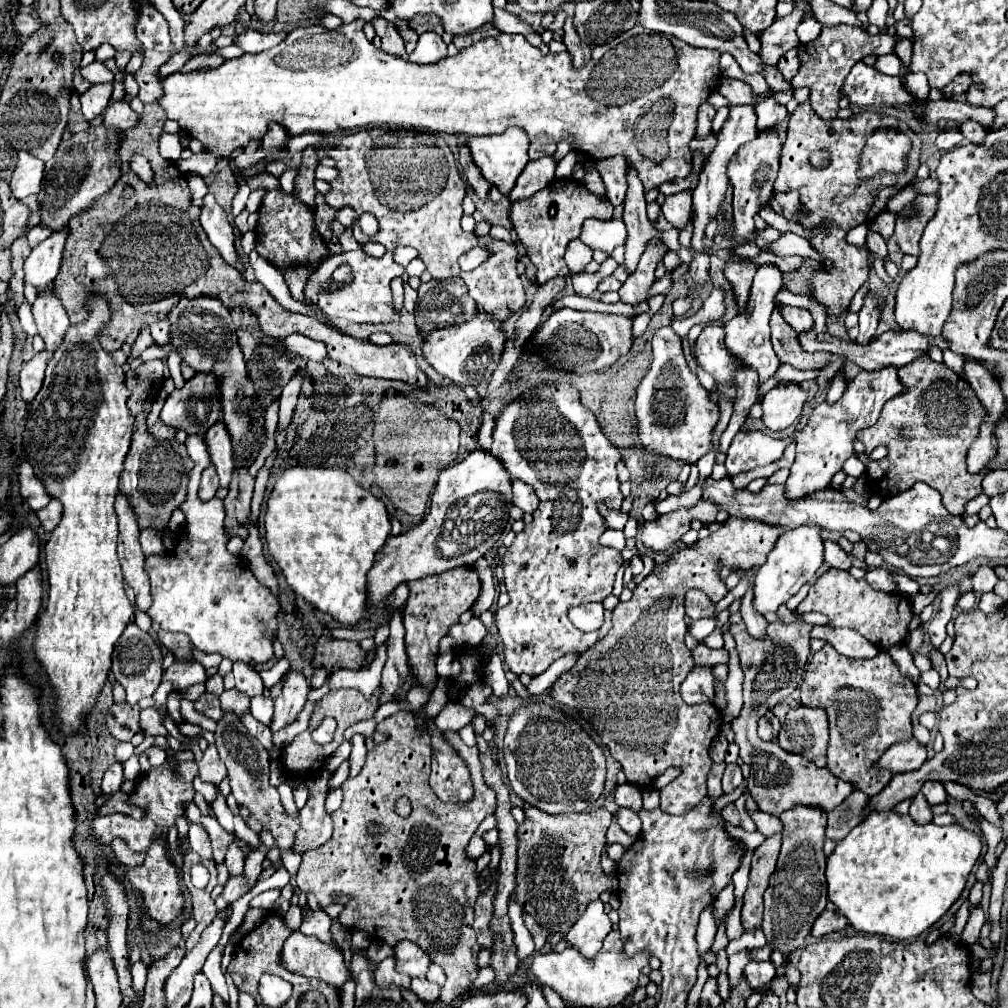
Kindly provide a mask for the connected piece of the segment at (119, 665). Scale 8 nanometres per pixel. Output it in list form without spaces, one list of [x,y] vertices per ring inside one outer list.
[[[129,624],[129,626],[125,628],[125,632],[121,634],[121,638],[117,640],[117,646],[115,646],[115,652],[113,652],[111,672],[115,674],[117,682],[125,688],[125,692],[127,692],[127,702],[129,702],[131,706],[135,706],[139,698],[151,696],[151,694],[155,692],[155,688],[159,686],[161,676],[163,676],[161,662],[163,662],[163,654],[161,654],[161,650],[155,646],[151,634],[139,630],[137,624]]]

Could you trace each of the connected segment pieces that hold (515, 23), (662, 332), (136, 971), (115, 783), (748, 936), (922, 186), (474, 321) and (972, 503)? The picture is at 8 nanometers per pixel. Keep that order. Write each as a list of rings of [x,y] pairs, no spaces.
[[[495,8],[495,18],[493,18],[493,24],[495,28],[499,28],[501,32],[517,32],[517,34],[523,34],[533,46],[541,46],[543,44],[543,38],[539,34],[535,34],[533,26],[525,24],[521,18],[509,14],[507,10],[501,10],[501,8]]]
[[[663,326],[653,334],[653,362],[651,370],[637,386],[635,412],[639,418],[639,444],[647,452],[697,462],[711,450],[711,430],[719,420],[719,406],[709,400],[707,390],[687,368],[681,338],[671,326]]]
[[[143,962],[131,966],[131,976],[133,976],[133,988],[137,988],[135,994],[143,994],[145,982],[147,982],[147,966]]]
[[[121,764],[109,766],[105,770],[103,782],[101,782],[101,796],[105,796],[105,798],[113,796],[115,792],[121,790],[121,784],[123,784],[123,766]]]
[[[757,928],[757,930],[751,930],[751,932],[743,932],[743,936],[739,940],[733,940],[727,944],[727,956],[739,952],[739,950],[745,950],[745,948],[763,948],[767,944],[765,936],[763,936],[763,930]]]
[[[927,178],[927,180],[913,180],[911,186],[917,190],[917,194],[935,194],[939,188],[939,182]]]
[[[475,312],[469,322],[457,324],[457,326],[447,326],[447,328],[437,328],[425,338],[425,358],[427,362],[445,378],[453,380],[455,384],[461,386],[477,386],[489,382],[491,374],[495,372],[501,354],[503,354],[503,344],[505,344],[505,330],[503,324],[493,318],[489,312]]]
[[[979,494],[979,496],[975,496],[973,500],[969,500],[967,504],[965,504],[965,510],[963,510],[963,516],[965,514],[977,514],[983,506],[987,506],[989,504],[989,498],[985,496],[985,494]]]

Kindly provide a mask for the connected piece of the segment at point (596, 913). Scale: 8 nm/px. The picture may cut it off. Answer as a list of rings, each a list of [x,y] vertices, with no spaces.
[[[595,900],[587,906],[585,914],[575,922],[575,926],[565,934],[567,942],[575,946],[585,958],[593,958],[611,932],[611,922],[603,908],[601,900]]]

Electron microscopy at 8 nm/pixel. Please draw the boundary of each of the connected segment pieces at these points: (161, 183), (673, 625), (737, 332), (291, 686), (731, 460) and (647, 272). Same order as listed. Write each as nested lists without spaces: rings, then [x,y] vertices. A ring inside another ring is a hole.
[[[157,102],[145,104],[139,122],[121,134],[121,146],[117,150],[121,156],[121,178],[105,194],[105,198],[99,198],[87,212],[69,222],[69,236],[63,250],[61,270],[53,282],[53,294],[57,294],[63,308],[67,310],[71,324],[81,324],[89,316],[87,302],[93,294],[105,296],[109,302],[111,320],[109,326],[97,334],[97,338],[109,352],[121,348],[123,342],[133,344],[143,326],[165,320],[167,312],[177,306],[179,298],[213,296],[229,310],[251,310],[259,320],[261,332],[267,336],[281,338],[301,332],[313,340],[325,342],[327,356],[331,360],[353,368],[361,376],[405,380],[423,388],[427,384],[427,376],[417,366],[417,358],[409,346],[375,346],[369,340],[349,336],[325,322],[319,322],[317,318],[289,312],[279,306],[279,302],[259,282],[247,282],[239,270],[229,266],[221,254],[217,254],[217,248],[211,246],[205,230],[199,224],[201,210],[191,204],[185,174],[181,174],[173,162],[159,156],[157,144],[163,134],[165,120],[165,112]],[[133,152],[143,154],[151,162],[155,172],[153,186],[145,186],[145,182],[141,182],[141,178],[129,170],[129,156]],[[125,184],[131,184],[135,194],[121,202]]]
[[[729,518],[723,528],[713,532],[705,540],[697,540],[693,546],[679,550],[665,568],[657,570],[655,574],[649,574],[641,584],[635,586],[633,598],[629,602],[619,602],[613,610],[613,628],[611,632],[591,646],[587,652],[577,656],[575,666],[561,674],[557,682],[551,688],[551,698],[555,706],[567,706],[575,714],[579,714],[591,728],[597,732],[599,742],[609,746],[611,756],[621,764],[627,782],[635,784],[639,788],[649,788],[667,768],[681,768],[681,774],[661,788],[661,810],[667,810],[669,814],[685,814],[689,806],[697,806],[701,798],[707,794],[707,774],[713,766],[713,760],[709,756],[709,748],[721,732],[721,714],[719,710],[707,702],[689,706],[683,702],[679,694],[681,682],[687,678],[687,674],[695,668],[695,662],[691,658],[691,652],[687,650],[683,636],[687,632],[685,628],[685,608],[683,608],[683,596],[689,588],[701,588],[713,602],[721,600],[725,596],[725,586],[717,574],[717,564],[727,564],[729,568],[759,568],[767,552],[773,550],[777,538],[783,534],[781,528],[761,524],[757,520],[749,518]]]
[[[773,264],[759,266],[757,274],[753,278],[753,288],[751,288],[749,306],[747,306],[745,314],[735,316],[733,320],[725,322],[725,346],[727,346],[729,354],[733,354],[733,358],[737,358],[739,362],[745,362],[745,366],[749,366],[751,370],[757,370],[761,384],[765,380],[769,380],[779,368],[779,358],[769,340],[769,316],[775,306],[775,296],[781,288],[783,288],[781,270]]]
[[[299,672],[285,674],[283,692],[275,698],[275,714],[271,720],[271,732],[279,732],[287,724],[297,720],[297,714],[303,710],[309,694],[309,684]]]
[[[739,432],[733,442],[731,448],[727,452],[727,460],[725,460],[725,468],[729,476],[735,476],[739,472],[747,472],[755,466],[767,466],[775,460],[781,458],[785,446],[796,440],[795,433],[790,438],[771,438],[767,434],[761,432]]]
[[[647,248],[645,254],[641,256],[639,264],[637,264],[637,270],[633,274],[627,276],[625,284],[621,286],[619,290],[619,296],[621,296],[621,302],[625,304],[641,304],[649,298],[649,290],[651,290],[651,284],[655,282],[655,266],[657,262],[665,256],[667,248]]]

